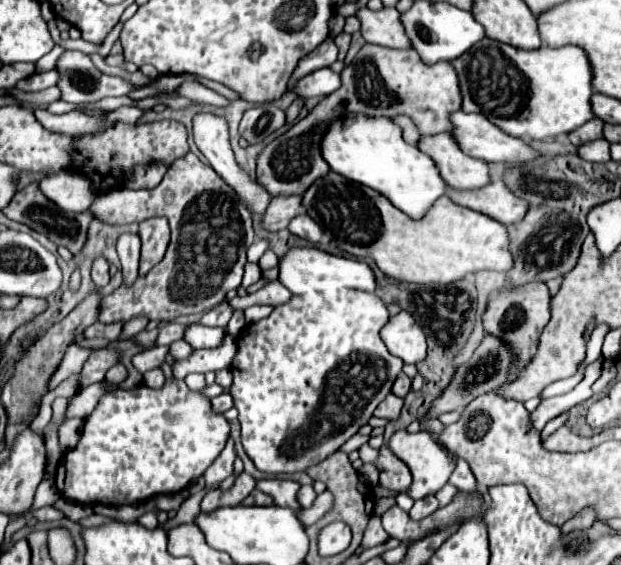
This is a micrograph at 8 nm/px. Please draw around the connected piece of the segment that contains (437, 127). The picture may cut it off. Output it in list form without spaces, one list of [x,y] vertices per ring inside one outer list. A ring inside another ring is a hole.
[[[367,43],[355,55],[353,63],[341,71],[341,85],[343,87],[339,87],[329,97],[325,97],[325,101],[321,101],[305,119],[301,119],[287,133],[283,133],[273,143],[269,143],[263,149],[263,153],[259,155],[259,159],[257,159],[257,181],[261,181],[261,187],[265,187],[265,191],[269,191],[271,197],[303,195],[315,179],[319,179],[321,175],[325,175],[329,171],[329,165],[325,163],[325,159],[321,159],[321,149],[319,149],[321,135],[327,131],[327,125],[331,121],[341,119],[349,111],[365,113],[365,115],[371,115],[371,117],[383,115],[383,117],[391,117],[391,119],[395,115],[407,115],[419,127],[421,135],[435,135],[435,133],[449,131],[451,129],[449,115],[453,111],[461,109],[459,81],[457,81],[457,73],[451,67],[451,63],[441,61],[441,63],[435,63],[435,65],[425,65],[413,49],[389,49],[389,47],[385,49],[381,45]]]

